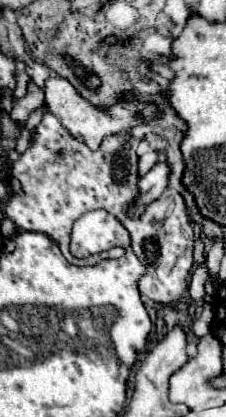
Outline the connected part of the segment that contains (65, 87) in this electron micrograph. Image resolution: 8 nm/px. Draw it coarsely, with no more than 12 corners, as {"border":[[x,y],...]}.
{"border":[[65,78],[45,82],[45,108],[79,142],[159,116],[155,106],[117,102],[93,108]]}

